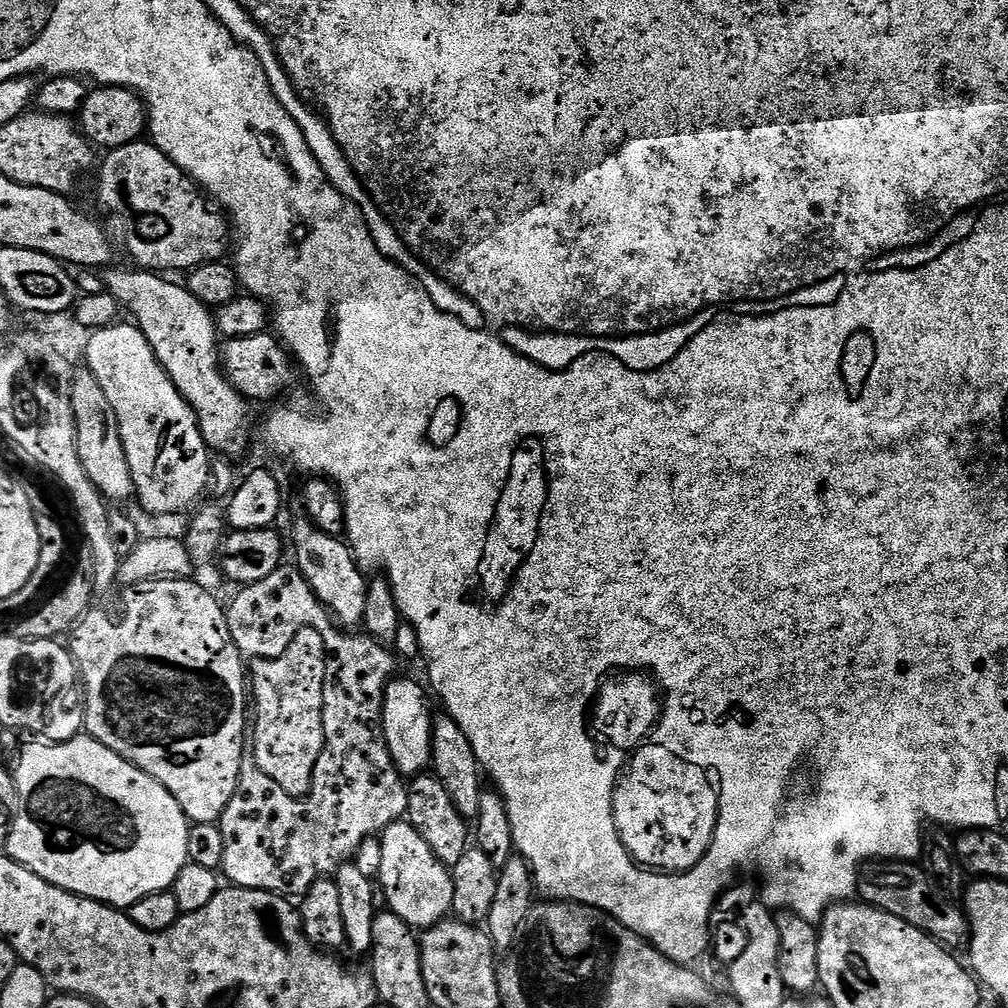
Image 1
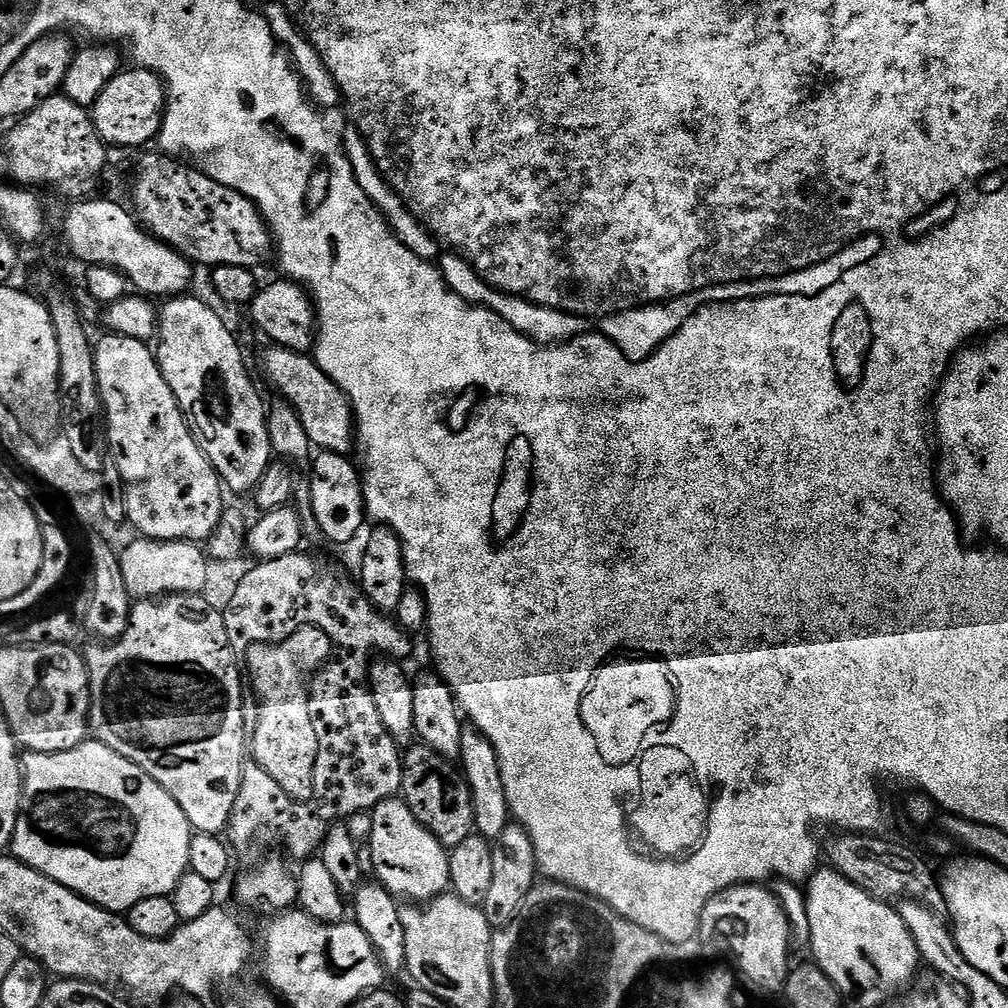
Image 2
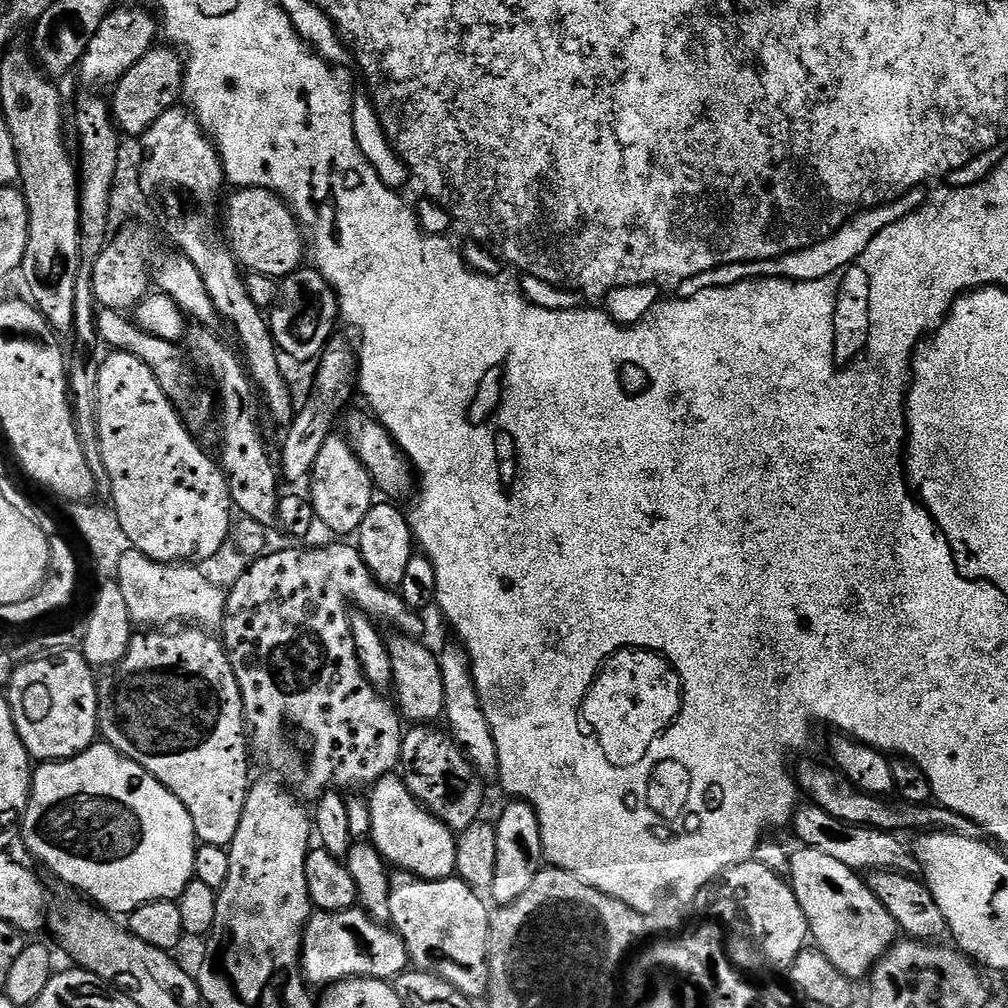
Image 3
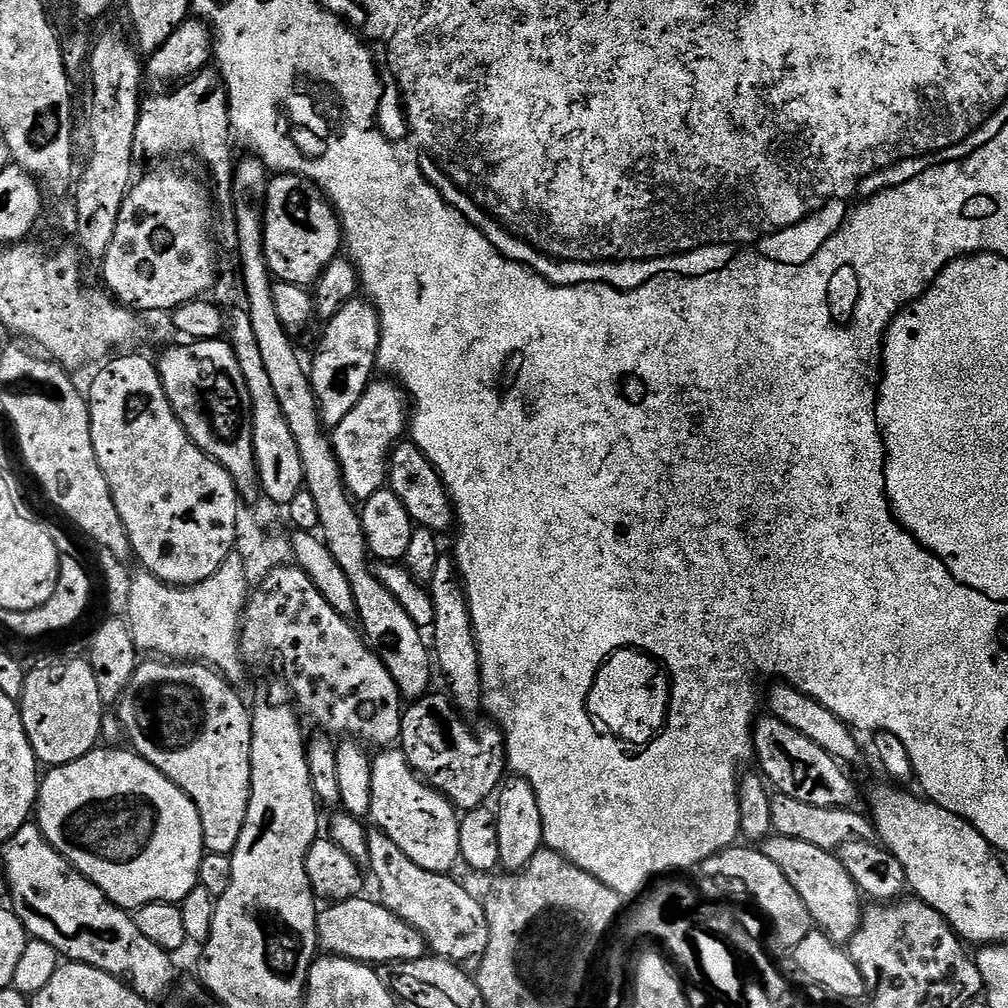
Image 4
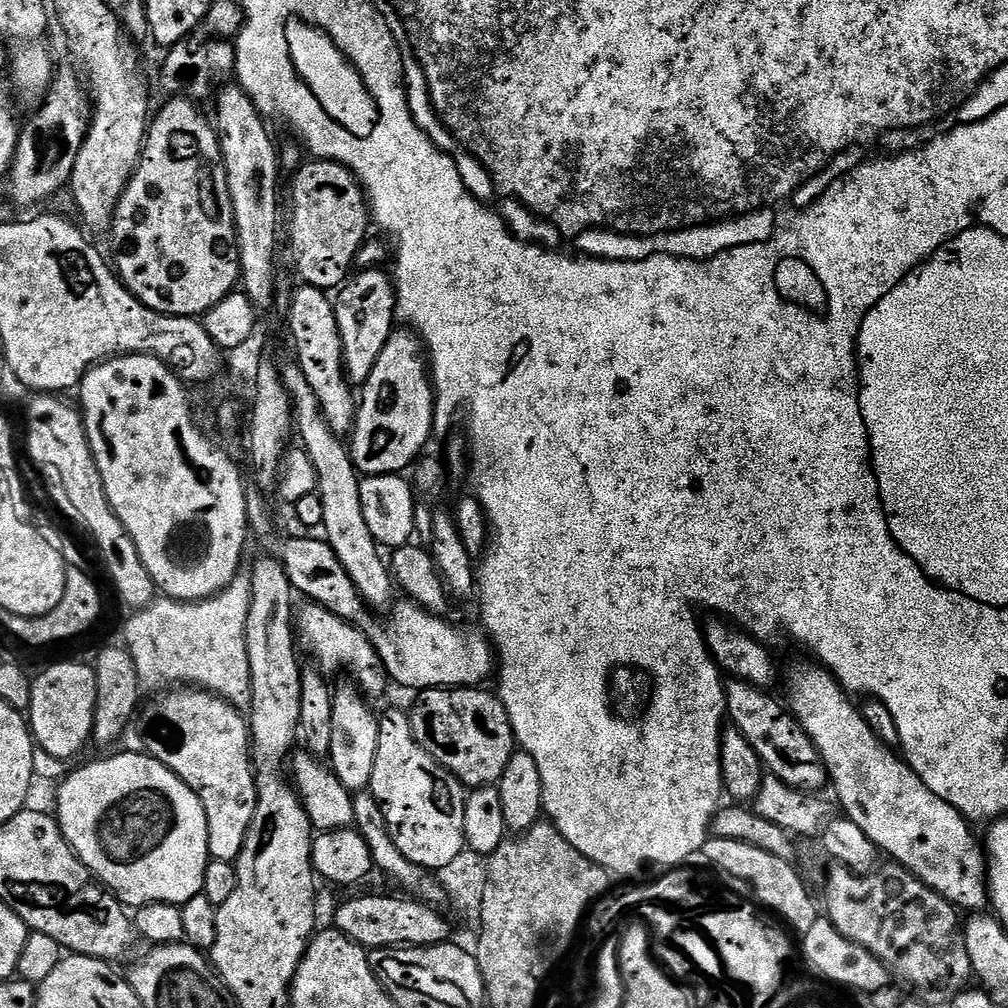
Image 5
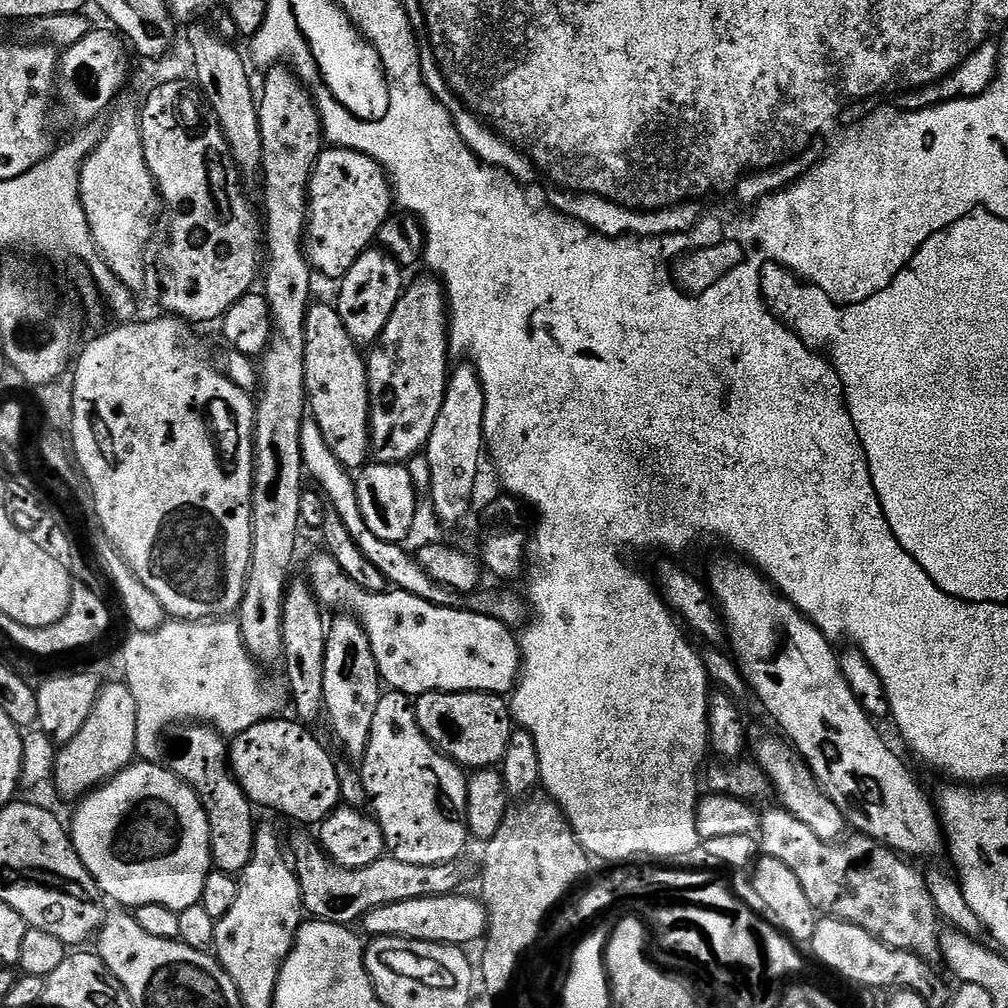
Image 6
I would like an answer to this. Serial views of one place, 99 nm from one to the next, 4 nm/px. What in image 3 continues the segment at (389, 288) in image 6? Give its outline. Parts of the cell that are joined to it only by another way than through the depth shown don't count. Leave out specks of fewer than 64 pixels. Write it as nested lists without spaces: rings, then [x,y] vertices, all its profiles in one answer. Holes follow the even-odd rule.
[[[333,338],[318,357],[316,381],[312,384],[312,397],[308,405],[301,407],[296,413],[295,420],[287,425],[288,437],[284,440],[284,449],[278,456],[278,468],[283,479],[296,484],[299,480],[307,481],[312,474],[314,462],[318,462],[318,454],[328,436],[333,435],[336,424],[336,411],[339,408],[347,409],[352,400],[352,392],[358,388],[358,352],[344,340]],[[320,364],[320,365],[319,365]],[[284,471],[284,472],[283,472]]]

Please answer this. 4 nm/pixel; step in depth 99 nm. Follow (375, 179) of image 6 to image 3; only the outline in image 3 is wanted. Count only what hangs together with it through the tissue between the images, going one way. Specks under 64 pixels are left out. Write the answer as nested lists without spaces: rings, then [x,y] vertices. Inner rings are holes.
[[[236,188],[233,196],[226,200],[226,215],[222,224],[227,239],[237,260],[248,272],[257,272],[263,276],[283,278],[296,272],[306,260],[306,236],[287,202],[269,188]]]

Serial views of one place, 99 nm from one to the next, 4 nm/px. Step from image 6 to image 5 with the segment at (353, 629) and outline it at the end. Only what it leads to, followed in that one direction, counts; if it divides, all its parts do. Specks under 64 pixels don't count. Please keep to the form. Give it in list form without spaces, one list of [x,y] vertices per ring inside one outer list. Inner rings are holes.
[[[352,684],[333,693],[331,708],[330,750],[328,762],[332,772],[351,792],[365,791],[370,785],[377,754],[379,719],[364,702],[363,693]]]

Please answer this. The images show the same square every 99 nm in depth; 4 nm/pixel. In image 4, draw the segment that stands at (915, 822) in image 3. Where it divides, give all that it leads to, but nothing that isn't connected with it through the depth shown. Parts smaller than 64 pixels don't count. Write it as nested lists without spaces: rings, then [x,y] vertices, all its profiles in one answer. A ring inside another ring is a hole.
[[[764,714],[757,719],[752,733],[752,744],[755,759],[760,759],[759,771],[781,796],[798,798],[798,802],[827,808],[852,808],[860,796],[855,782],[848,780],[847,774],[843,772],[845,769],[841,761],[826,754],[826,750],[822,750],[818,742],[810,742],[806,734],[800,734],[794,726],[788,726],[777,716]]]

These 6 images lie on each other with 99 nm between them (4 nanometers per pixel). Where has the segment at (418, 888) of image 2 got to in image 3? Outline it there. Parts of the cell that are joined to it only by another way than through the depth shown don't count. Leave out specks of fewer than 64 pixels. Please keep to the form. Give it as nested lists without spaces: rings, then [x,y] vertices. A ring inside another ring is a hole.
[[[399,775],[382,777],[371,785],[372,796],[367,797],[370,810],[372,843],[393,869],[413,872],[427,880],[445,880],[456,876],[457,833],[433,816],[420,801],[415,800]]]

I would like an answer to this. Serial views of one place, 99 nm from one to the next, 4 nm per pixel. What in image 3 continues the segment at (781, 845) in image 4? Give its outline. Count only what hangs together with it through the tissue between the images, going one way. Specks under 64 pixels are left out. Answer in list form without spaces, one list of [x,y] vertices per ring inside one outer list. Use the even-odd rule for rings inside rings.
[[[800,846],[797,849],[797,852],[789,855],[790,874],[787,879],[794,890],[794,898],[798,898],[798,906],[802,906],[802,914],[806,914],[811,943],[843,976],[853,982],[863,981],[880,961],[884,951],[897,939],[898,929],[894,918],[890,918],[886,906],[874,898],[857,869],[838,862],[838,858],[830,858],[830,854],[822,854],[822,850],[817,848]]]

